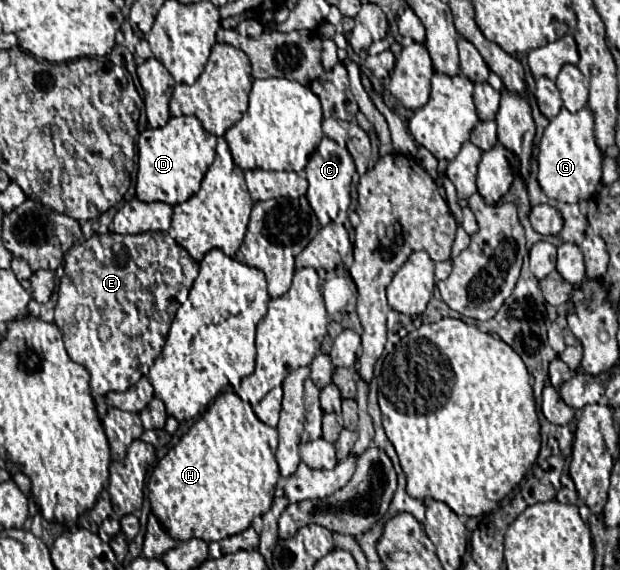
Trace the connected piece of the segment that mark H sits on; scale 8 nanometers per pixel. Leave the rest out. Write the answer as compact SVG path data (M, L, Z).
M231 391L221 393L153 469L147 485L151 511L173 539L189 541L199 537L207 543L219 541L245 531L255 517L269 511L279 479L279 467L275 459L277 429L260 421L252 408L249 402Z

